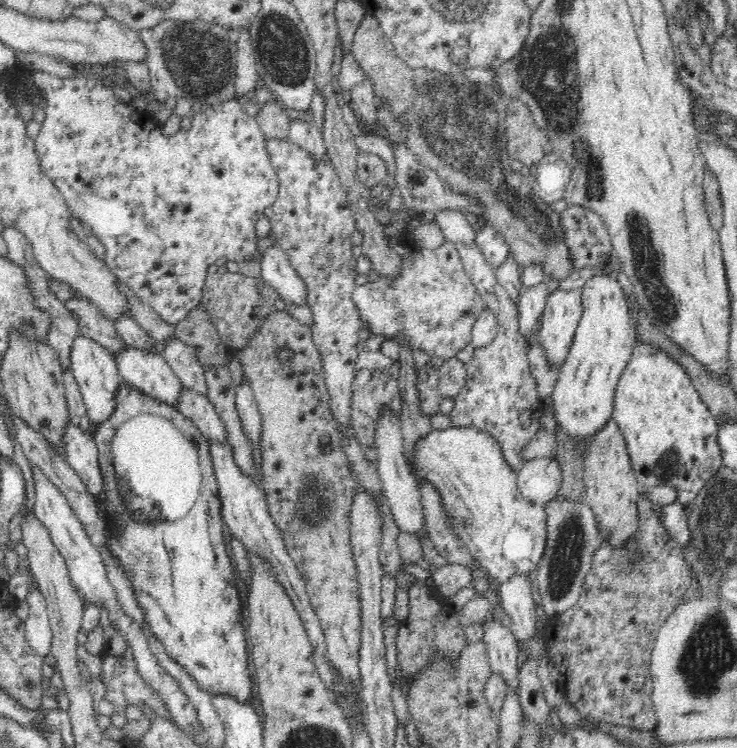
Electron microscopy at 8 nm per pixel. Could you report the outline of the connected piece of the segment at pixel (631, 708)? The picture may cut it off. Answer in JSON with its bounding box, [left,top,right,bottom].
[547,493,692,731]

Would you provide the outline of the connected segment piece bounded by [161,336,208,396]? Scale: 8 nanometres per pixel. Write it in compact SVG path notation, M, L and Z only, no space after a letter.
M176 336L165 342L161 354L185 389L207 396L208 387L206 387L206 377L204 377L206 370L194 347L180 341Z

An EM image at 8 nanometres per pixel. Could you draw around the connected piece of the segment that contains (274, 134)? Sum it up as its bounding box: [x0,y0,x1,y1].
[255,100,290,140]

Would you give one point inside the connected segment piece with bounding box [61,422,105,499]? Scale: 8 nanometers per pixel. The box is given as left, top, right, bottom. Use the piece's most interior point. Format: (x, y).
(81, 453)

